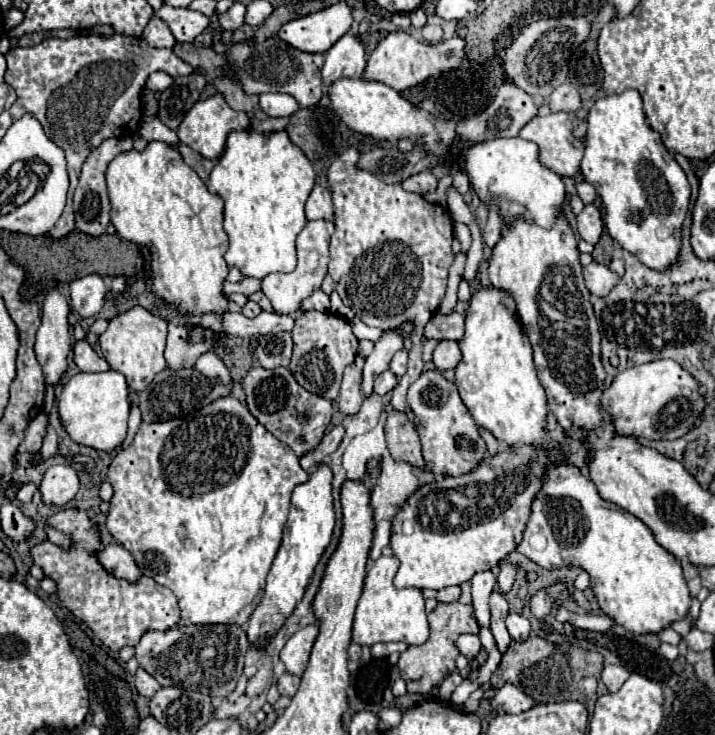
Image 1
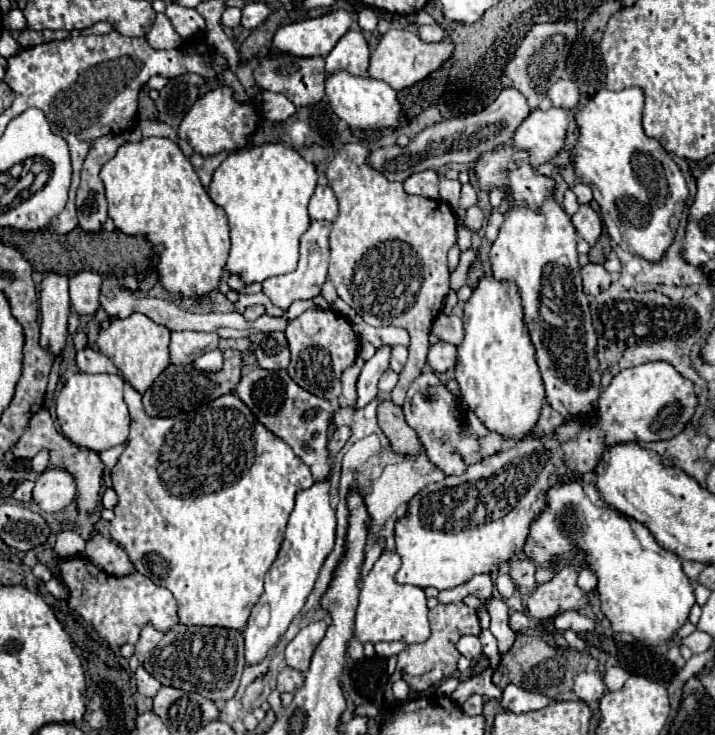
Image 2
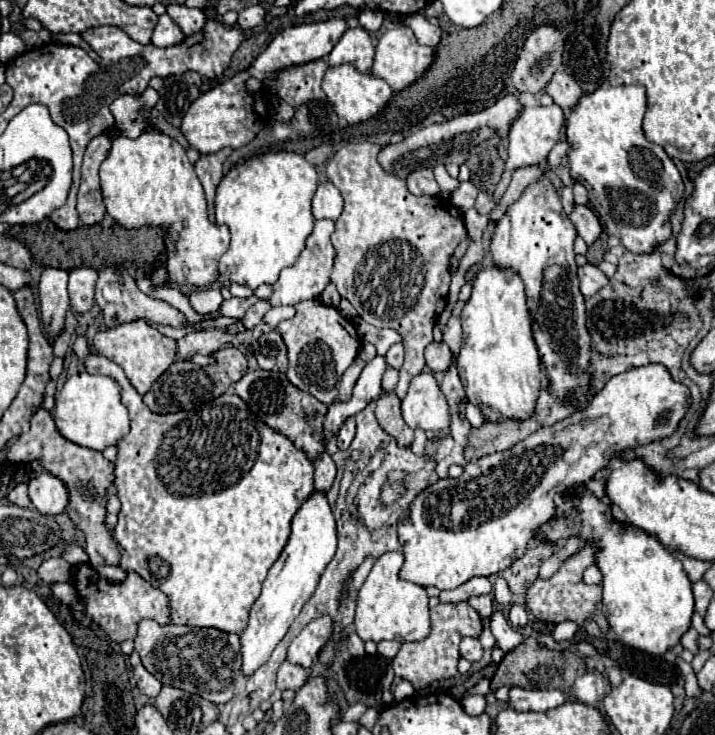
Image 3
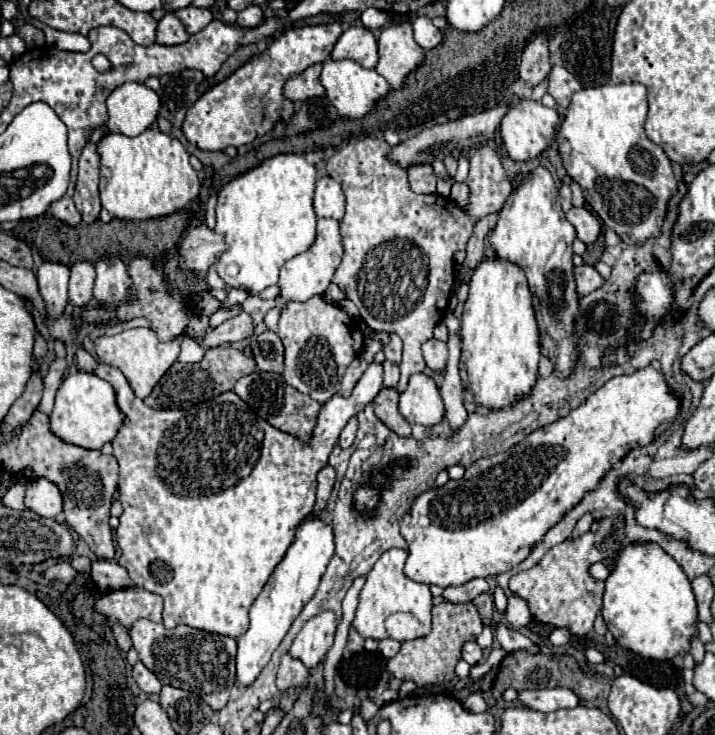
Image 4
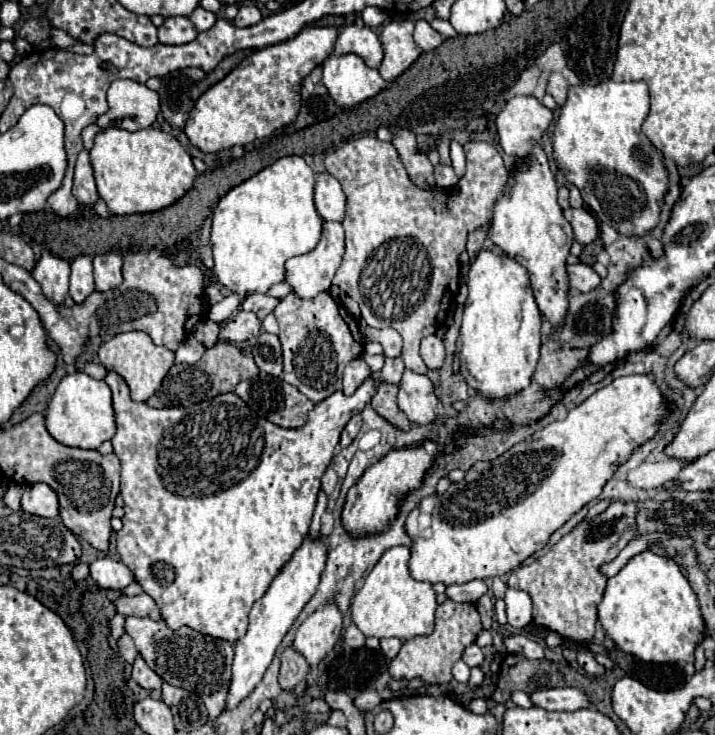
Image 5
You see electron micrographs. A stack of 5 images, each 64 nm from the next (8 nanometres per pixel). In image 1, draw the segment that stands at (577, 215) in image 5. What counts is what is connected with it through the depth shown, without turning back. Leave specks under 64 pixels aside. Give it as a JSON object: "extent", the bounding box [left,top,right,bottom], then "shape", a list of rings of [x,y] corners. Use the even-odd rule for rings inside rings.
{"extent":[578,204,604,244],"shape":[[[588,204],[578,214],[578,232],[580,232],[580,236],[586,242],[596,244],[600,240],[600,236],[602,236],[602,230],[604,230],[604,222],[602,222],[602,214],[600,214],[598,206]]]}

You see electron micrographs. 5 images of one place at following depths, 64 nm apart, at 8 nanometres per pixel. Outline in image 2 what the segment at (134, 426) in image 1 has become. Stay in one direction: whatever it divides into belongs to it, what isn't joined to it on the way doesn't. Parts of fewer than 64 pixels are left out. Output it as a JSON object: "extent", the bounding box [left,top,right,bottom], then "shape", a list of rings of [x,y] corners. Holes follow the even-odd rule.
{"extent":[99,444,126,488],"shape":[[[126,444],[118,445],[116,447],[110,448],[108,450],[102,451],[99,453],[100,459],[106,466],[105,473],[105,485],[108,488],[112,488],[112,481],[110,478],[110,470],[115,466],[120,454],[124,451]]]}

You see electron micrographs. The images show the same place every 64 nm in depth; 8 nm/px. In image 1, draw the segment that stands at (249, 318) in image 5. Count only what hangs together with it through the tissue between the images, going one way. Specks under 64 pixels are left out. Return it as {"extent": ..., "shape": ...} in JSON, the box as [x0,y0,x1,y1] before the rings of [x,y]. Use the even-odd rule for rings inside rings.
{"extent":[164,320,214,370],"shape":[[[168,320],[168,340],[166,340],[164,358],[170,370],[192,368],[194,362],[212,348],[214,348],[214,342],[200,342],[200,344],[188,342],[186,330],[178,326],[176,320]]]}

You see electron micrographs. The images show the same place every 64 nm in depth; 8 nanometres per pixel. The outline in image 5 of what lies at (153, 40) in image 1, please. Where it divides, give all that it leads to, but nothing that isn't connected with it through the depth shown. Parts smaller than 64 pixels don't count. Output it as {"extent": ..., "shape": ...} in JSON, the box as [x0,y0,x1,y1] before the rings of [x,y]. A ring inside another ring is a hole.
{"extent":[158,16,196,44],"shape":[[[170,16],[158,28],[158,40],[162,44],[188,44],[196,38],[196,28],[186,16]]]}

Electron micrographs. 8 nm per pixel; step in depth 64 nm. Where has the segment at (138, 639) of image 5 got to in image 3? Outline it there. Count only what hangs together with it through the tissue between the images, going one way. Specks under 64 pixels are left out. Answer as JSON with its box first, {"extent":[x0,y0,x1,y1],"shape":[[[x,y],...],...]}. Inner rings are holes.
{"extent":[134,620,242,704],"shape":[[[142,620],[134,650],[140,654],[142,664],[162,684],[186,692],[200,692],[202,698],[214,704],[226,704],[234,696],[236,680],[242,676],[242,654],[238,634],[222,632],[216,628],[192,626],[158,626],[154,620]]]}

